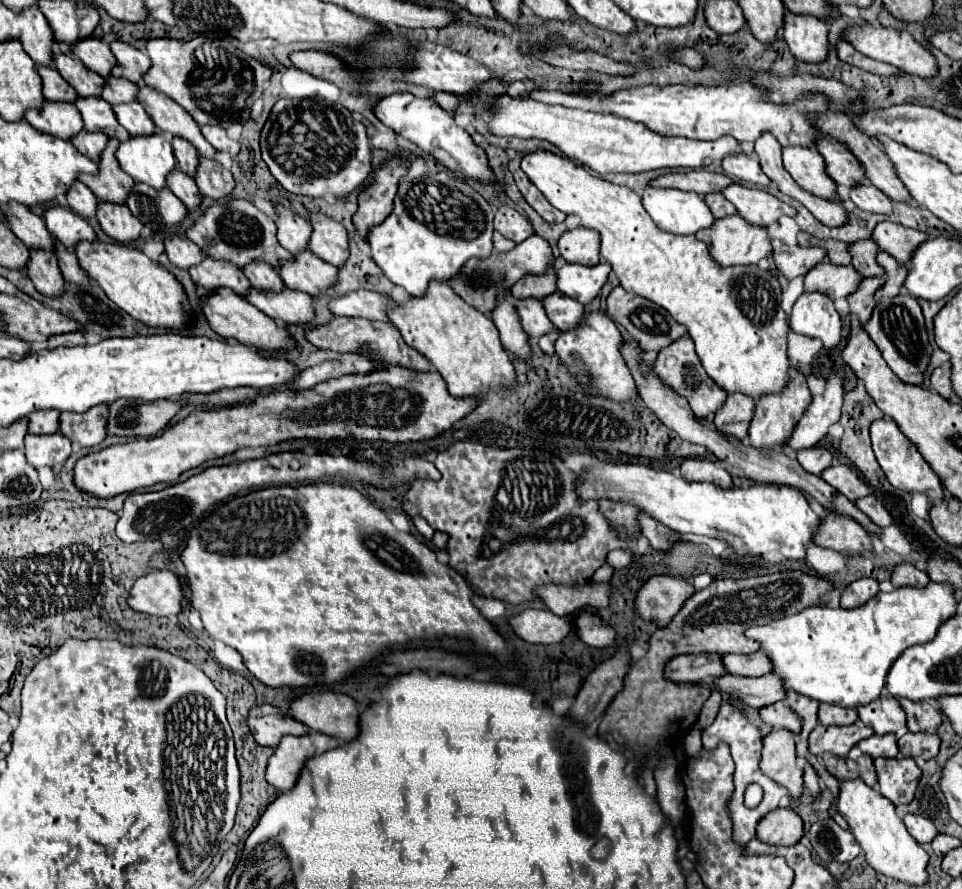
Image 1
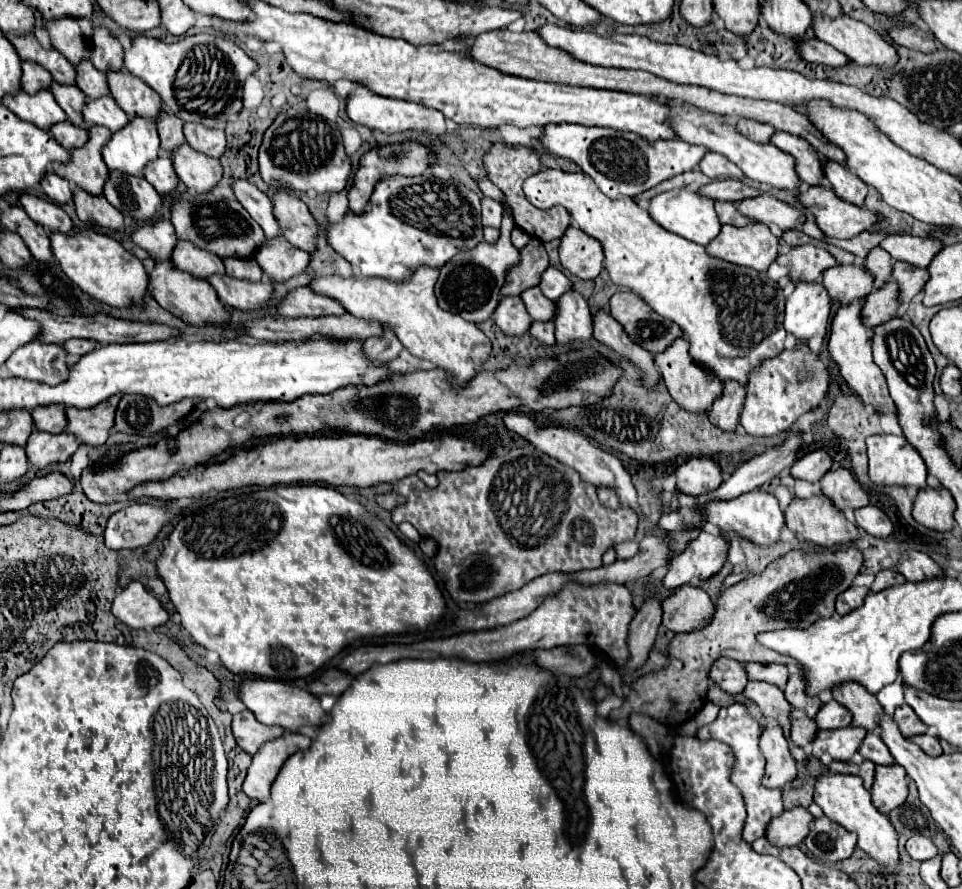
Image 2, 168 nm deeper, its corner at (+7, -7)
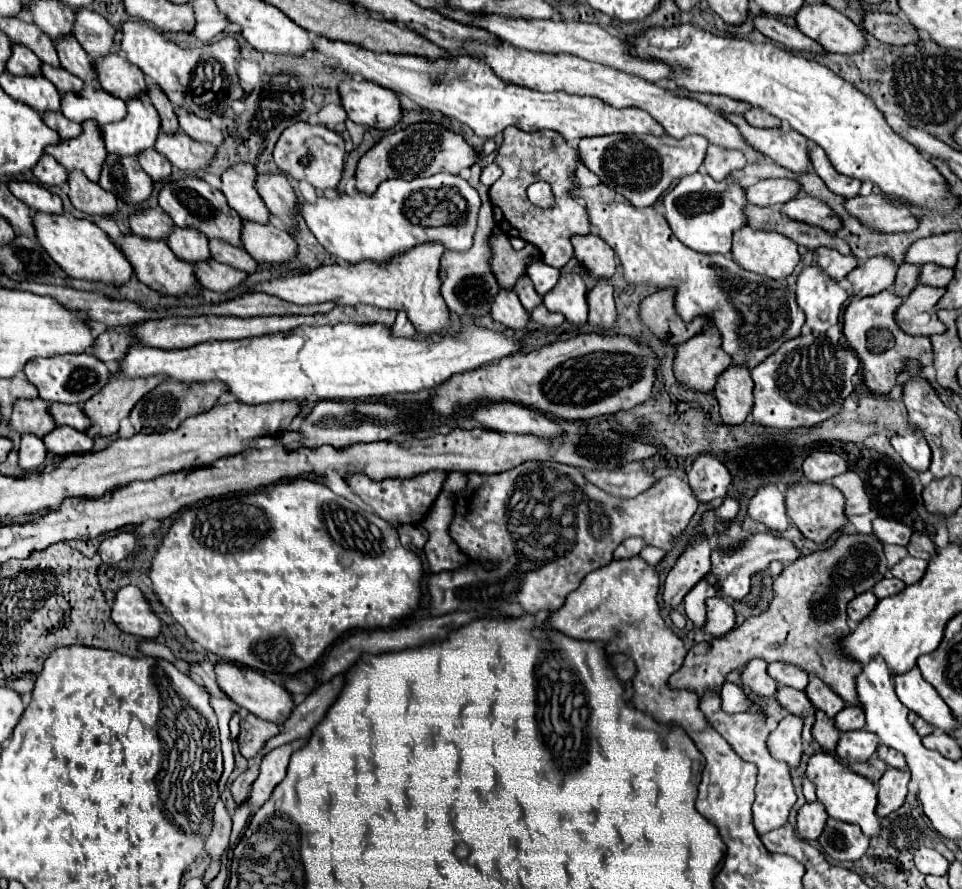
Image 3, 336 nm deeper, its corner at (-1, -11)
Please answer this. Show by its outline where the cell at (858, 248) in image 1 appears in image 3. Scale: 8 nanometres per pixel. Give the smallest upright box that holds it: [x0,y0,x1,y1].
[895,264,919,298]

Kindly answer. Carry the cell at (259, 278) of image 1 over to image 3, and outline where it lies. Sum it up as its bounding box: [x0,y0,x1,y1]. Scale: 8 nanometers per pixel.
[209,240,257,272]

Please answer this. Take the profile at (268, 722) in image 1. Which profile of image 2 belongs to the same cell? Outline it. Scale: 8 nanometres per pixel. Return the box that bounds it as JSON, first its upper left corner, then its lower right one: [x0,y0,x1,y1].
[233,710,283,756]

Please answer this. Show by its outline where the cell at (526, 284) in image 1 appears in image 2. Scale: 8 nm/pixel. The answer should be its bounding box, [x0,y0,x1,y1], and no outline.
[501,238,549,296]

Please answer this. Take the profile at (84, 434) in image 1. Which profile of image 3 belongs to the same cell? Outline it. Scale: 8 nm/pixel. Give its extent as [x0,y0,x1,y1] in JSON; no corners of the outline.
[83,376,163,436]

